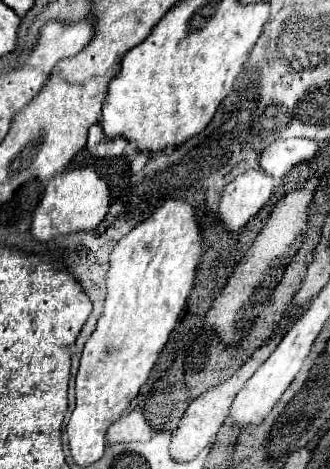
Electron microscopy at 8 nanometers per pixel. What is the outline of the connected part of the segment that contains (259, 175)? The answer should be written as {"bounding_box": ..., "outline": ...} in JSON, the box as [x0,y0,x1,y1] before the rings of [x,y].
{"bounding_box":[217,168,273,232],"outline":[[[247,168],[227,184],[217,212],[225,228],[239,232],[267,204],[269,188],[273,188],[273,178],[253,168]]]}

